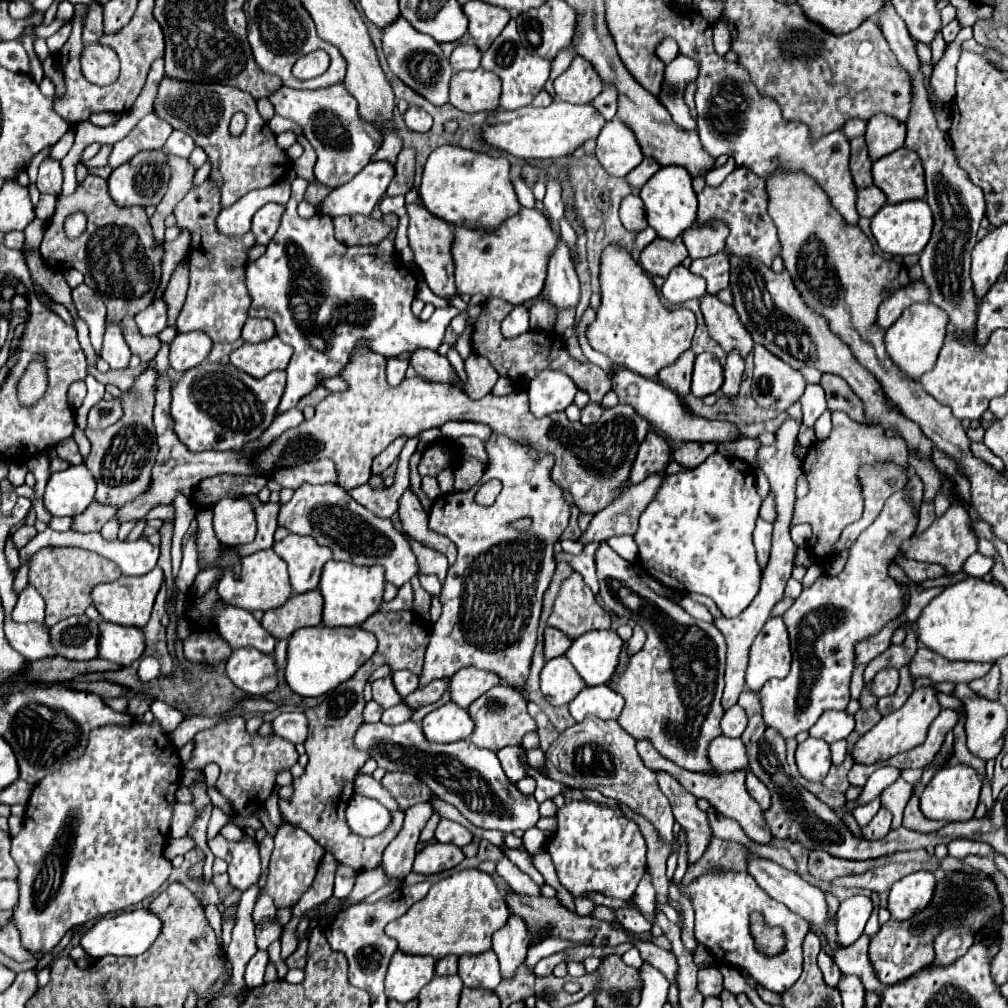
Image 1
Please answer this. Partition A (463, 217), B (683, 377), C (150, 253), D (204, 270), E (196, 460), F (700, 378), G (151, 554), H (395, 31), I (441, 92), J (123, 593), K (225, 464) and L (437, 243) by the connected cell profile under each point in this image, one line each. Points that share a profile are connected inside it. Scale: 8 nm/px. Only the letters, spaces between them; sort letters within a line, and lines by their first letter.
A
B
C
D
E K
F
G
H I
J
L

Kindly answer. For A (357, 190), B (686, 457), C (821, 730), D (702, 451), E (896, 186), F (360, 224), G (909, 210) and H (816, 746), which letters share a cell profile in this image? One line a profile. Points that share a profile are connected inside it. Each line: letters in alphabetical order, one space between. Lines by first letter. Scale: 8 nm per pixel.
A
B D
C
E
F
G
H

